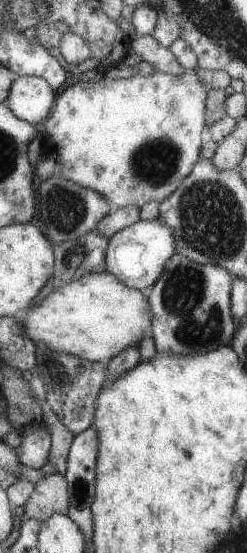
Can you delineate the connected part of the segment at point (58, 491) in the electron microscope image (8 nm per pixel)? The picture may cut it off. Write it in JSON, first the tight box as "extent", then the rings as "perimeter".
{"extent":[17,473,68,522],"perimeter":[[[61,473],[50,474],[34,484],[31,496],[24,504],[24,514],[17,521],[35,519],[43,522],[53,513],[67,514],[68,506],[67,479]]]}

